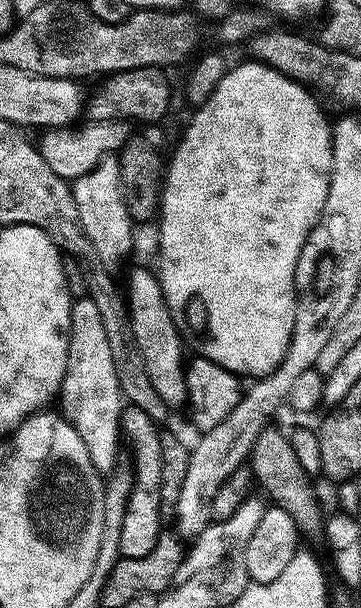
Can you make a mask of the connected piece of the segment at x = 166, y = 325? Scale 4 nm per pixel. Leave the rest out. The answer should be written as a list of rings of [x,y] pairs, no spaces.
[[[135,268],[128,274],[125,307],[131,338],[141,354],[141,362],[145,364],[145,374],[149,376],[153,390],[157,390],[161,402],[166,404],[168,409],[182,409],[187,403],[187,378],[185,359],[183,360],[185,341],[179,335],[179,328],[173,322],[171,312],[167,308],[159,277],[152,269],[150,272],[147,268]]]

